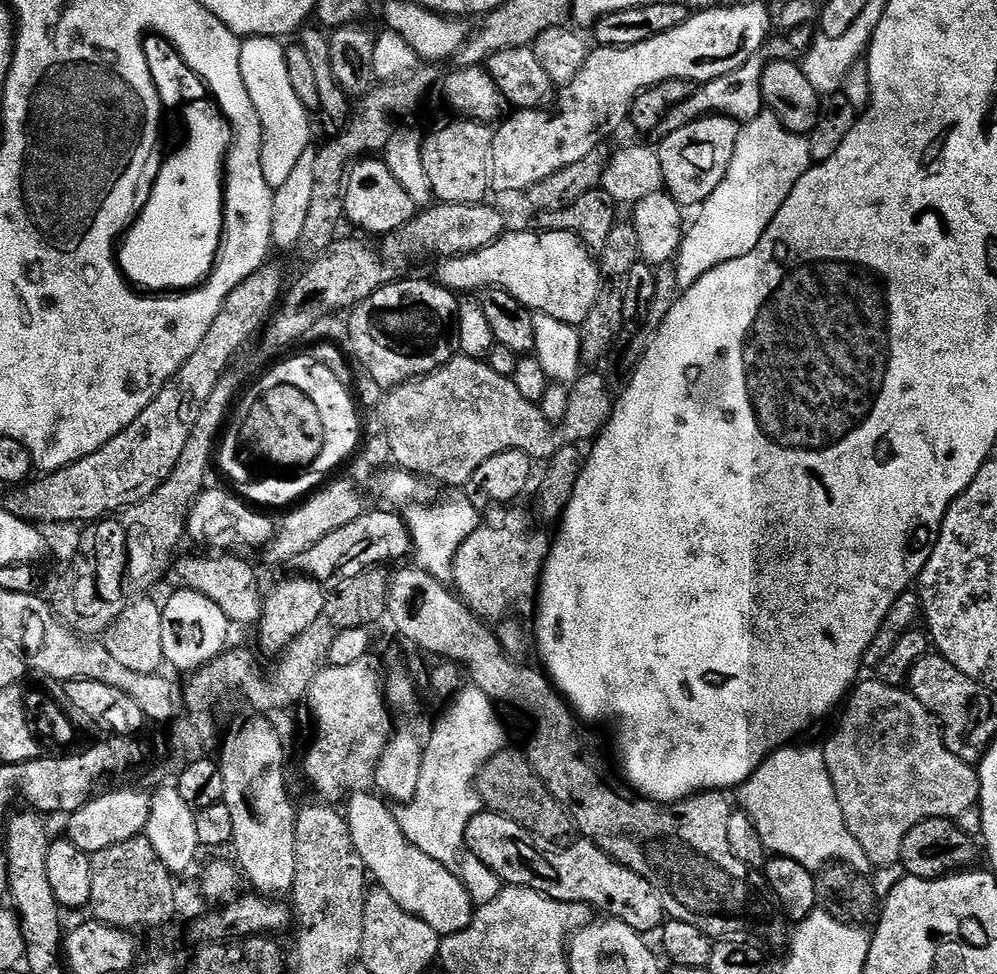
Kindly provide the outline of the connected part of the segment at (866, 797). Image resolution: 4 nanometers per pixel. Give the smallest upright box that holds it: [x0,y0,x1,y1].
[822,678,980,866]

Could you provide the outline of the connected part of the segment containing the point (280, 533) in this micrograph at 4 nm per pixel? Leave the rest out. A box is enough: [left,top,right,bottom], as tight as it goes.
[264,481,365,564]

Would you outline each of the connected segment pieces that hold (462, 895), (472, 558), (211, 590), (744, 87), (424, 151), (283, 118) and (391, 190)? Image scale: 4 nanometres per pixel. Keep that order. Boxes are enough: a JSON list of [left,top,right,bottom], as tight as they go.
[[346,790,474,937],[451,509,552,622],[148,554,264,625],[654,30,814,137],[421,119,493,204],[240,36,313,190],[344,158,418,238]]

